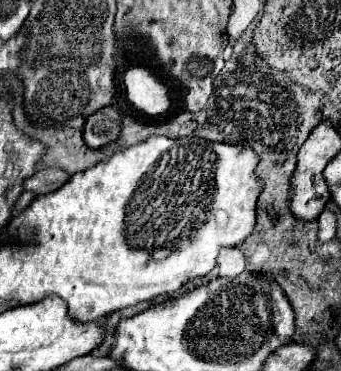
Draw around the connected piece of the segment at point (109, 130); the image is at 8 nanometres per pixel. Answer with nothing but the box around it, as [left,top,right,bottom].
[83,106,121,148]

